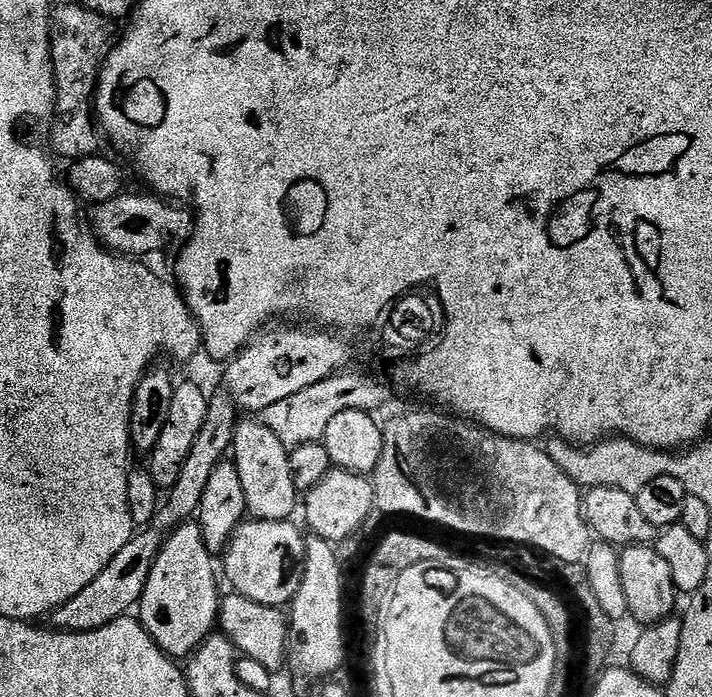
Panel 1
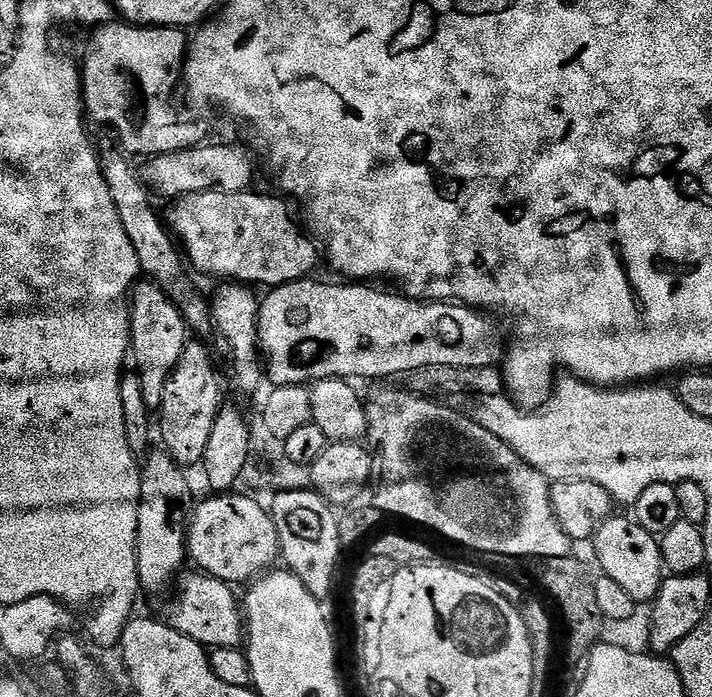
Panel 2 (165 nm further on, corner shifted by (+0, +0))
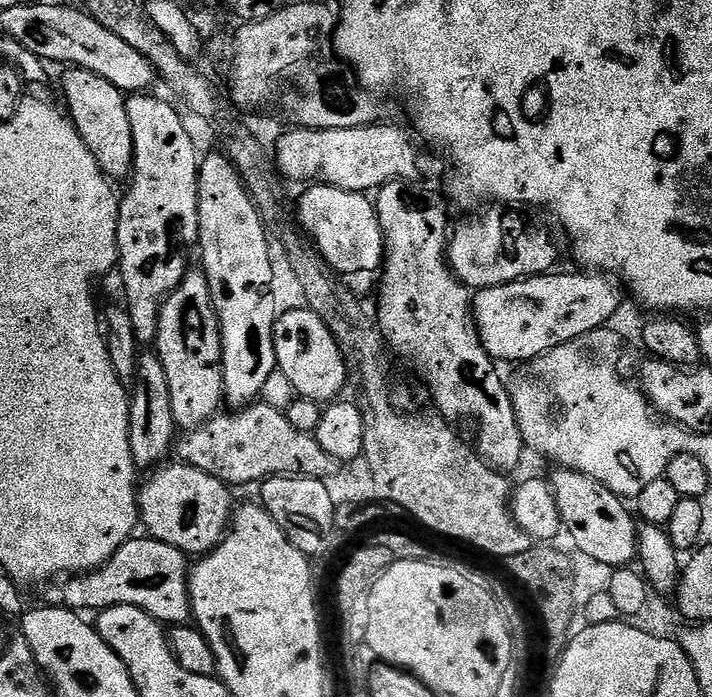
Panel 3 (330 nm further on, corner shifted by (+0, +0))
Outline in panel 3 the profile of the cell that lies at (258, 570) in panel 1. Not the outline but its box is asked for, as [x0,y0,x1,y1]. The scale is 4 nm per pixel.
[139,463,234,558]

